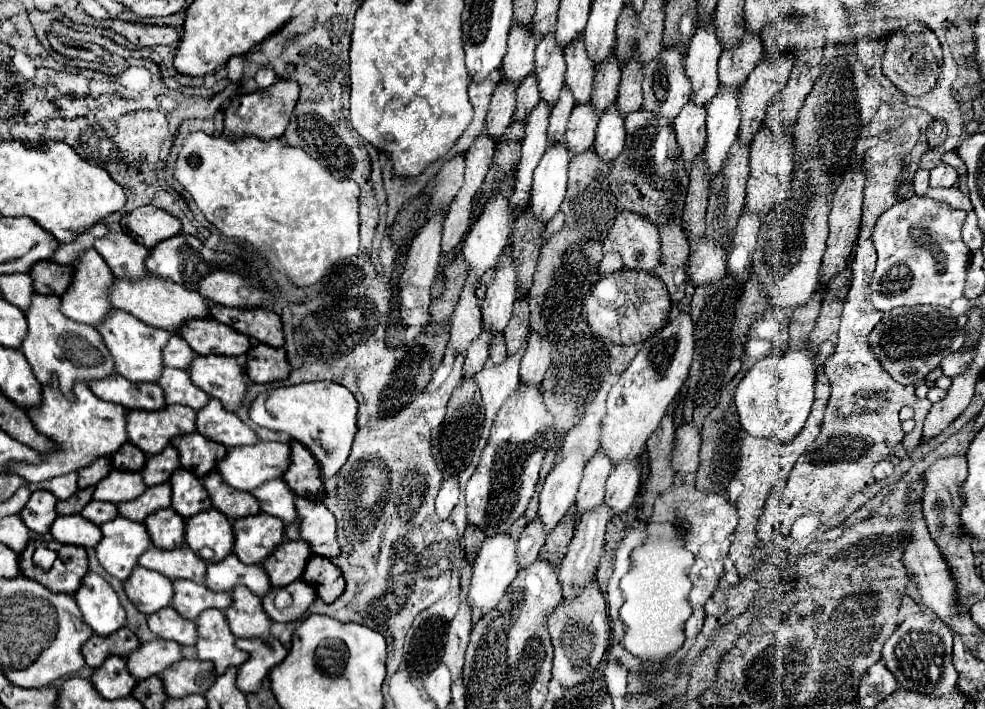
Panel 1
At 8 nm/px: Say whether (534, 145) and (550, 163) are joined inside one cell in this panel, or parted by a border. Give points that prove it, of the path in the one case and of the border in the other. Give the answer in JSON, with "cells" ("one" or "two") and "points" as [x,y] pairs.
{"cells":"two","points":[[529,206],[533,174],[550,143]]}

